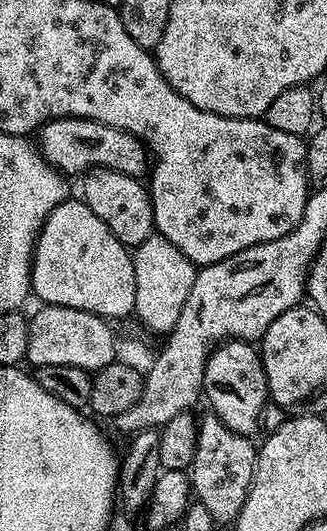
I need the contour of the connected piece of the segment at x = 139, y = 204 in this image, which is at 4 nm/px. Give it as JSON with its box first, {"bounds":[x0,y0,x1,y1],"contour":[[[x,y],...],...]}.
{"bounds":[82,167,155,249],"contour":[[[93,167],[82,176],[83,202],[109,225],[109,233],[117,237],[128,249],[134,249],[155,231],[155,218],[153,217],[153,205],[151,204],[151,193],[146,186],[143,187],[134,175],[126,175],[120,171],[114,171],[108,167]]]}

